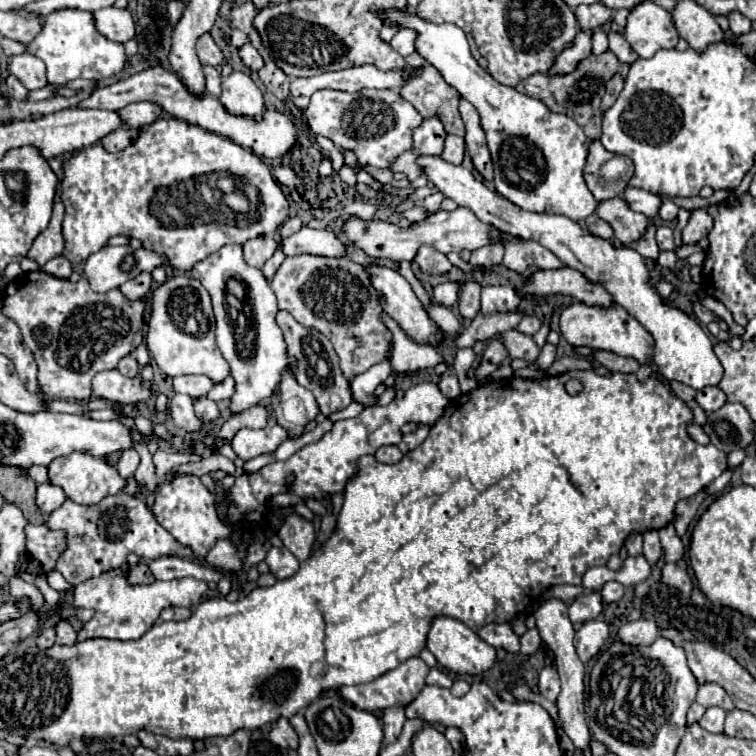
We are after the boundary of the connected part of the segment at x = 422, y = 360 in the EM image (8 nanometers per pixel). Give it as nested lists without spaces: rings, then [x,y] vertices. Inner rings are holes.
[[[382,315],[382,317],[384,317],[384,323],[388,325],[388,329],[392,329],[392,335],[394,335],[394,351],[392,351],[390,363],[392,363],[392,369],[396,373],[436,367],[442,361],[442,355],[434,347],[408,341],[408,337],[396,325],[396,321],[392,321],[388,315]]]

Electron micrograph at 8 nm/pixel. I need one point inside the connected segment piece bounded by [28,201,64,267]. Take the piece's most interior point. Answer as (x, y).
(49, 244)

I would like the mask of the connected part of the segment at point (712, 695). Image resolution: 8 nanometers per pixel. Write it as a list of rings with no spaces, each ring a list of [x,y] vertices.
[[[704,683],[700,685],[698,689],[698,695],[696,695],[696,701],[700,705],[704,705],[706,709],[708,707],[722,707],[726,711],[732,711],[734,705],[732,705],[732,699],[728,697],[728,693],[718,685],[718,683]]]

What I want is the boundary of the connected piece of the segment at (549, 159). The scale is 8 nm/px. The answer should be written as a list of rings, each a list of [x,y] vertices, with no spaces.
[[[384,11],[380,17],[386,23],[416,29],[416,51],[442,73],[448,85],[458,89],[458,93],[478,109],[494,161],[494,187],[502,197],[524,211],[558,213],[578,223],[596,211],[598,201],[582,177],[588,137],[572,117],[552,113],[540,99],[494,81],[470,55],[468,39],[460,27],[452,23],[428,23],[408,11]]]

